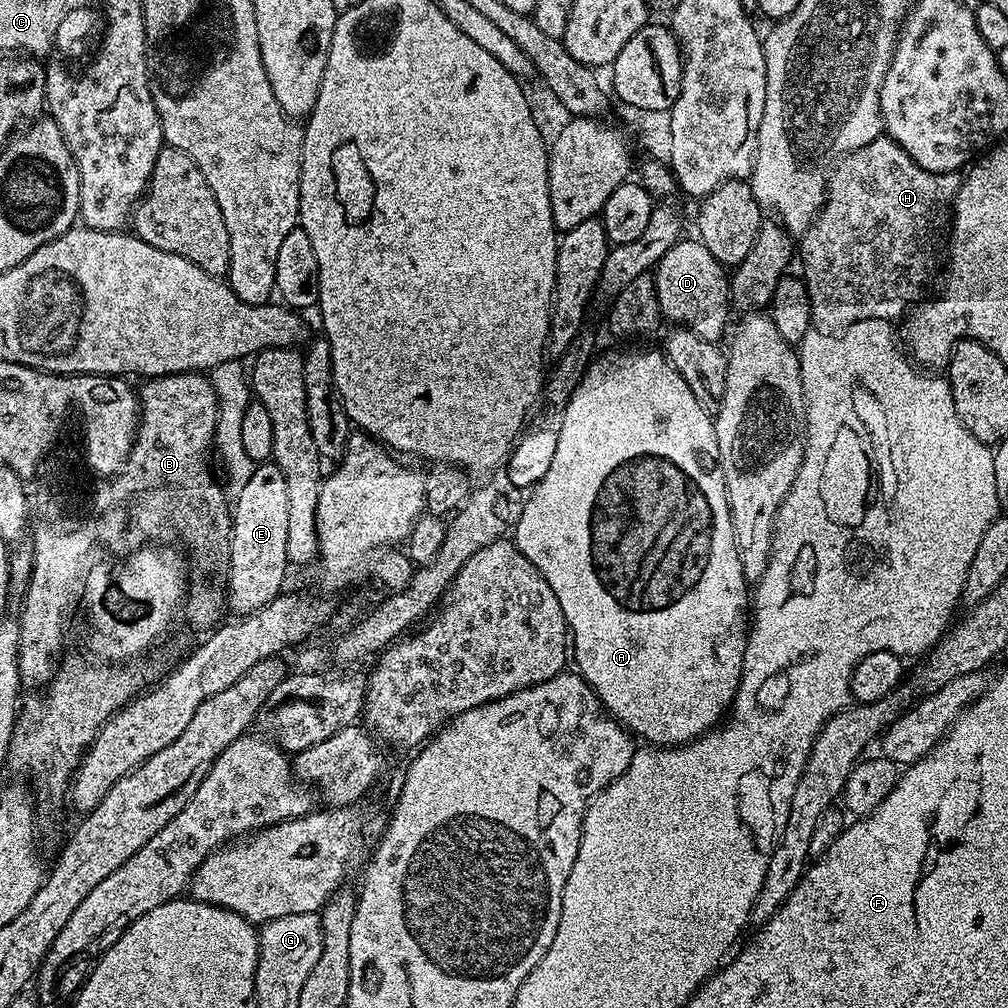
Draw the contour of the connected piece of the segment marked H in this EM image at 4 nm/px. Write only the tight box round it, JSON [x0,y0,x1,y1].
[798,134,962,330]

